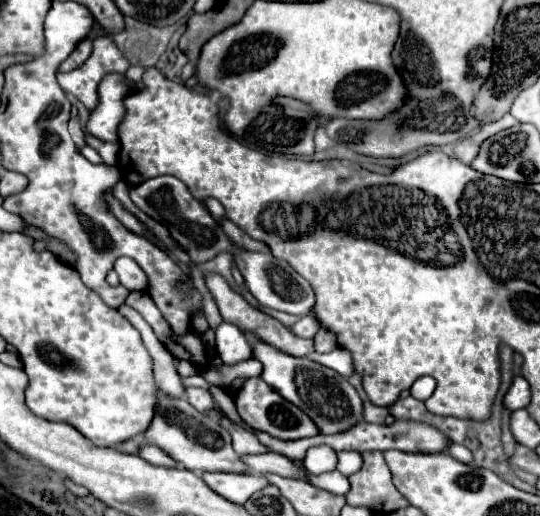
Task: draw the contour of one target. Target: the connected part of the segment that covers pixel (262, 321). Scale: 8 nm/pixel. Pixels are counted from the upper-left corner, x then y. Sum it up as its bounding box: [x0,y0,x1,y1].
[205,272,313,356]

